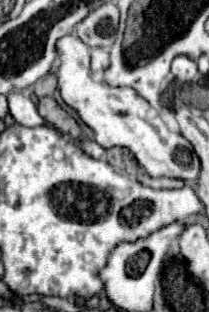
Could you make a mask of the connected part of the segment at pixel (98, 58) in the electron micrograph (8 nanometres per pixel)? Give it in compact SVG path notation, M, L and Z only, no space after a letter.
M92 49L92 71L100 73L108 67L108 49Z

